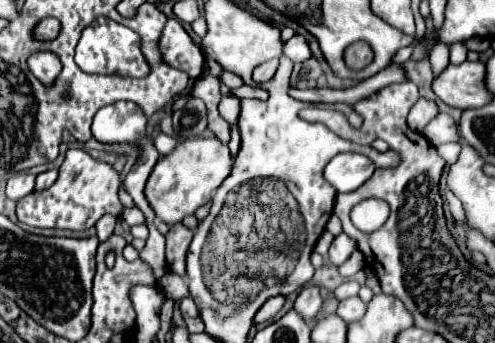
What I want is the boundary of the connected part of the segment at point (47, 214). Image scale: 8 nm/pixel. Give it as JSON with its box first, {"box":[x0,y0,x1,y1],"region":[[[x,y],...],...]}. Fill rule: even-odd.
{"box":[17,149,121,231],"region":[[[69,149],[63,165],[59,167],[59,179],[41,193],[29,193],[17,201],[17,219],[31,227],[47,229],[69,229],[85,231],[91,229],[105,213],[121,217],[121,201],[117,197],[119,179],[117,171],[107,165],[91,159],[82,149]]]}

